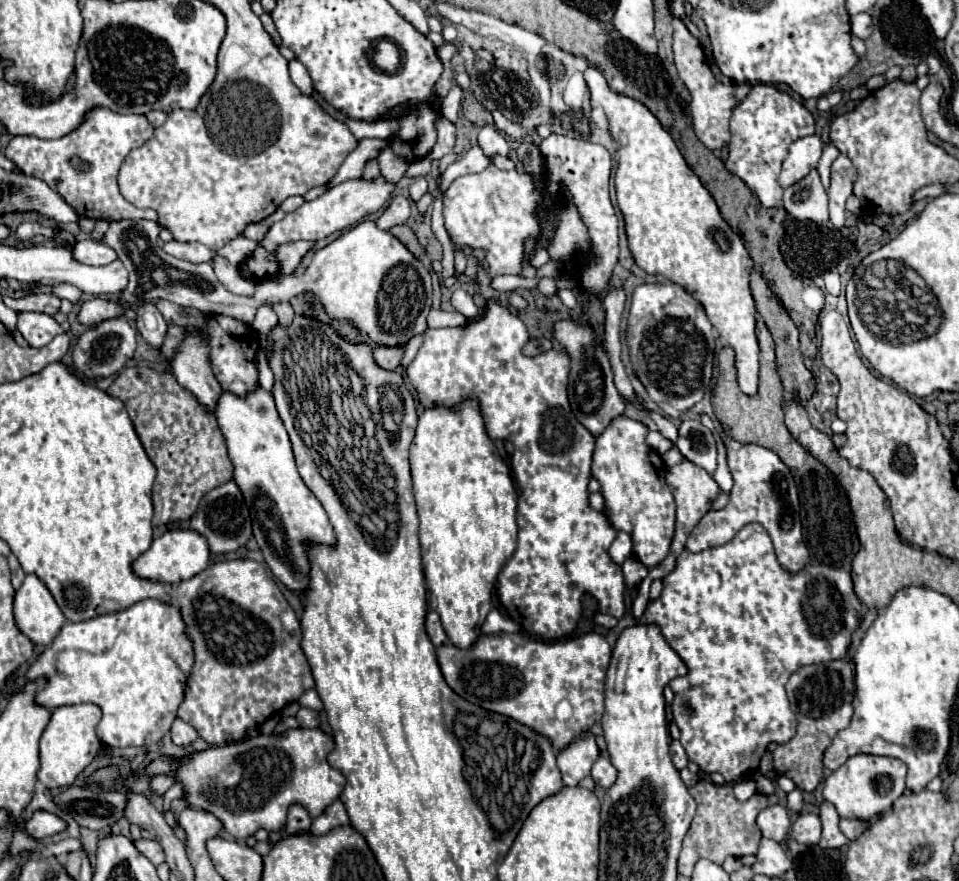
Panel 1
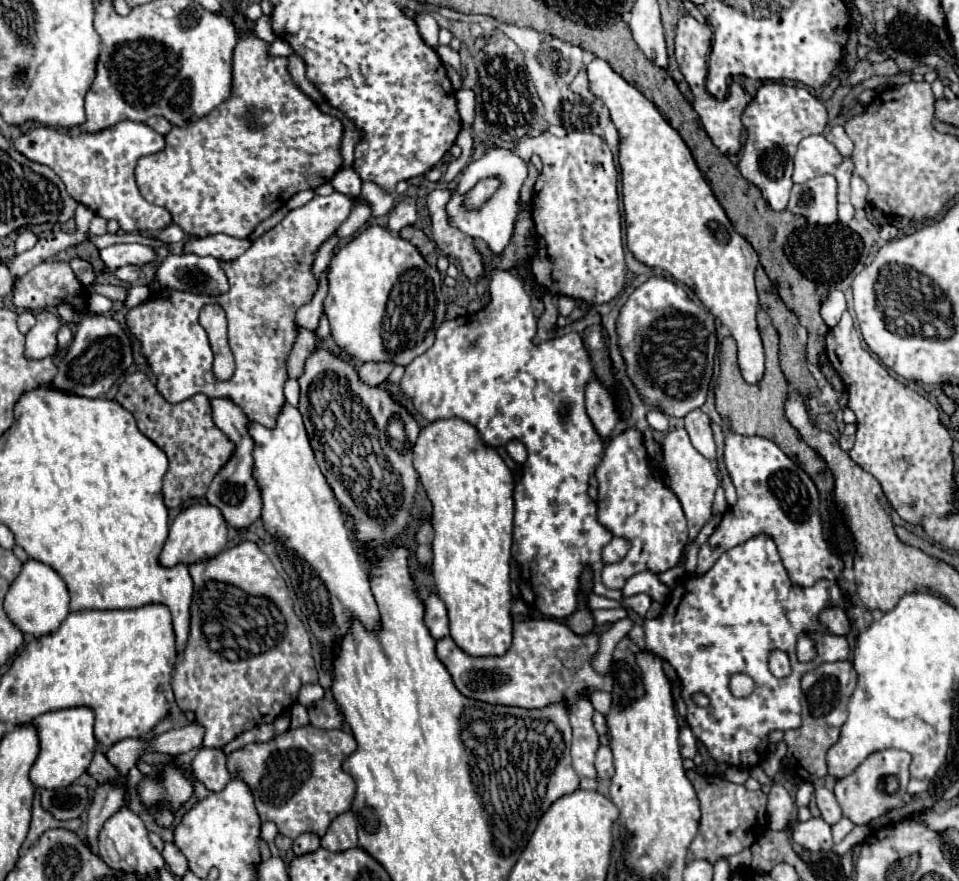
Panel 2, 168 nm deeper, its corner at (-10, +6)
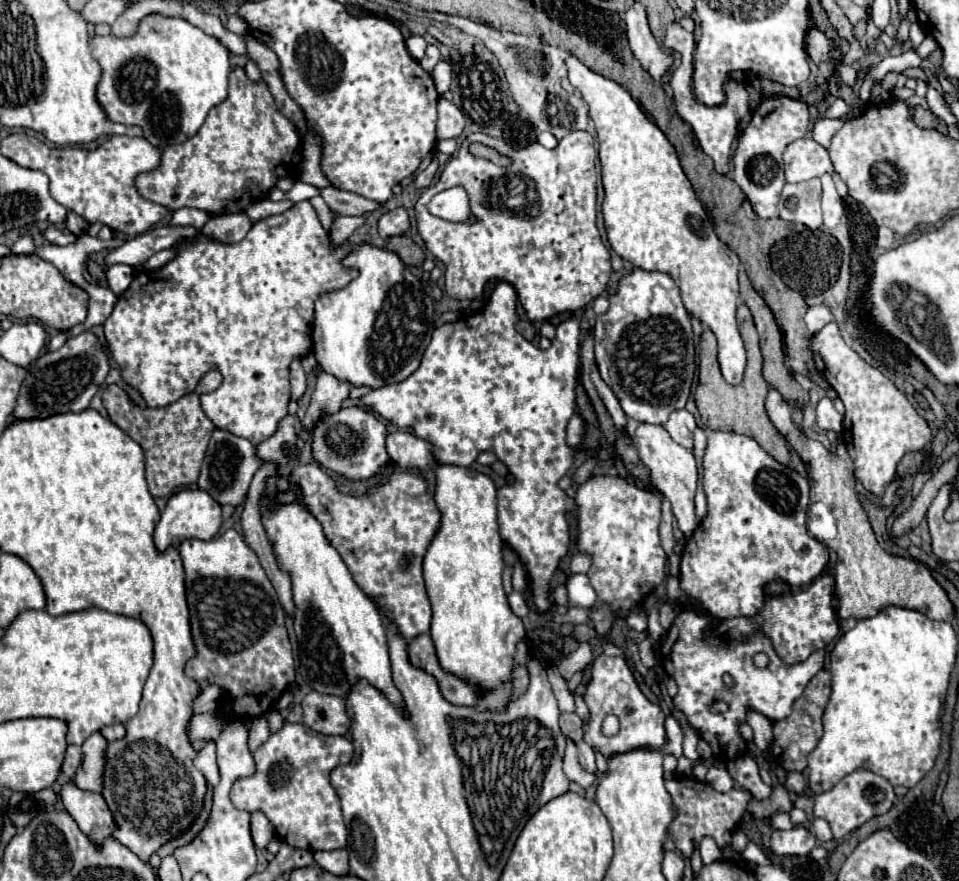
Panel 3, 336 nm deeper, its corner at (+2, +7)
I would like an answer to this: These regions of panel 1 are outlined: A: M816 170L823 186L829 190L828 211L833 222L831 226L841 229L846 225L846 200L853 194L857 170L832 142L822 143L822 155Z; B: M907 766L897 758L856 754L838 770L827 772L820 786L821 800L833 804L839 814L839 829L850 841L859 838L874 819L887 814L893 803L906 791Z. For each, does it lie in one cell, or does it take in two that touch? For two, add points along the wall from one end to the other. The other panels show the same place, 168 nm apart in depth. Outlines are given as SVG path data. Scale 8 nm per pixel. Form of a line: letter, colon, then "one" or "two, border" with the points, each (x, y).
A: two, border (840, 155), (832, 162), (829, 168), (828, 188)
B: two, border (840, 819), (863, 819), (869, 822)

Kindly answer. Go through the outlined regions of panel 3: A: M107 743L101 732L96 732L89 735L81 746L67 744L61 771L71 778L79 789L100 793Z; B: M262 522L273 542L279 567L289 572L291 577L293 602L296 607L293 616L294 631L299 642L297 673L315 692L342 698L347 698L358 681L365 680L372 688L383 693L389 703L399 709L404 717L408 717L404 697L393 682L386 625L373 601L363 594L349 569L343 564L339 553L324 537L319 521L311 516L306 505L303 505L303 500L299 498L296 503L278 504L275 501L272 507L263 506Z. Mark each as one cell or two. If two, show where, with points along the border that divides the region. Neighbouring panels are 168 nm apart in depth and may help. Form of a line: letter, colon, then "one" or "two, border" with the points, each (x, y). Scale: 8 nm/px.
A: two, border (81, 746), (81, 759), (72, 778)
B: one

